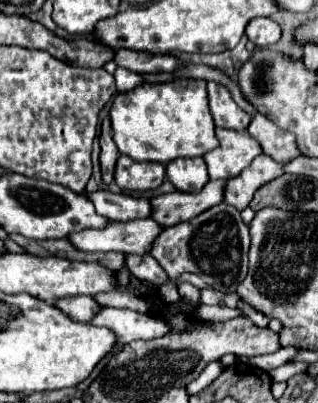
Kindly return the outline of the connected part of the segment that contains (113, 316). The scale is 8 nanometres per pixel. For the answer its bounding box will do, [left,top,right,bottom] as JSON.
[92,309,172,343]

